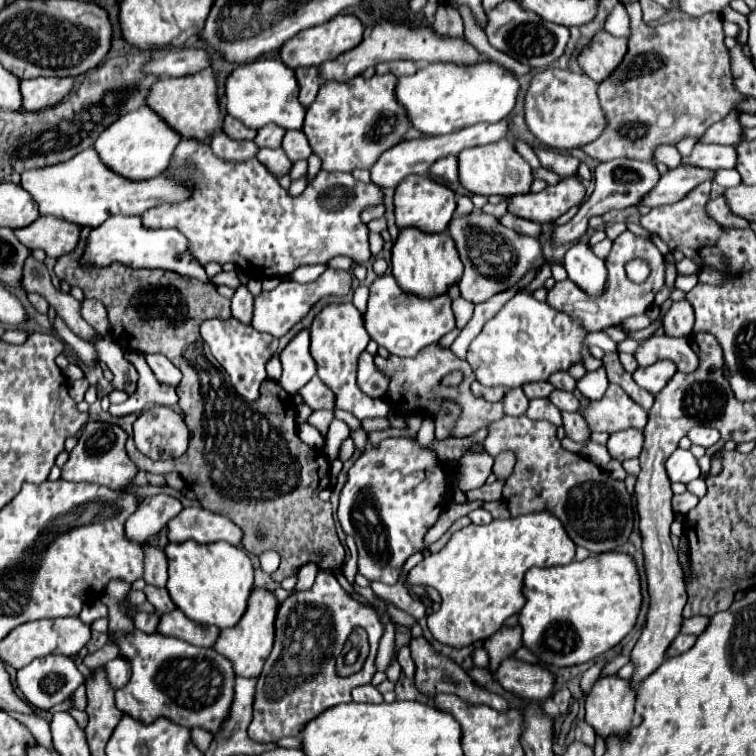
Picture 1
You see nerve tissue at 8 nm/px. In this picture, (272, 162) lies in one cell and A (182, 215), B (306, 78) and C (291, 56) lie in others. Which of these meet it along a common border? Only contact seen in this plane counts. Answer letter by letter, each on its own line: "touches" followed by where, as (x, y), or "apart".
A: touches (267, 167)
B: apart
C: apart

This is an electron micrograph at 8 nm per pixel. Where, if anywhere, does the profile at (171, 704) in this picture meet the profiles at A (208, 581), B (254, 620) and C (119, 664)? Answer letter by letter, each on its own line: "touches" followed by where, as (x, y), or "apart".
A: apart
B: touches (228, 658)
C: touches (130, 670)

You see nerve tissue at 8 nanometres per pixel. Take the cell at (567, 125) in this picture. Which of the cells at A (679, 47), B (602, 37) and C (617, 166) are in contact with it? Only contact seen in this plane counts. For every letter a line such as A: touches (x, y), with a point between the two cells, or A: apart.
A: touches (604, 114)
B: touches (591, 78)
C: apart

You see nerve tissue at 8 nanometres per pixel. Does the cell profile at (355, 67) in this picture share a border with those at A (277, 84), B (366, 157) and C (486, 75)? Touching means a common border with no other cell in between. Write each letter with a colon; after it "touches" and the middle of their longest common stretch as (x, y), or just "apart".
A: apart
B: touches (341, 81)
C: touches (453, 62)

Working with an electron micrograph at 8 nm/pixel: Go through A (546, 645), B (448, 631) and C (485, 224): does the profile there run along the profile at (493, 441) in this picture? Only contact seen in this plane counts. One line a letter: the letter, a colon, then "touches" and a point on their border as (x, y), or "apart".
A: touches (602, 552)
B: touches (552, 514)
C: apart

